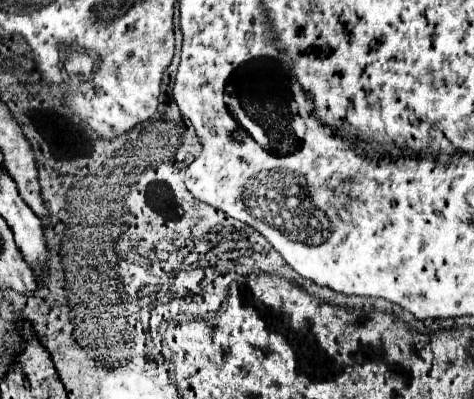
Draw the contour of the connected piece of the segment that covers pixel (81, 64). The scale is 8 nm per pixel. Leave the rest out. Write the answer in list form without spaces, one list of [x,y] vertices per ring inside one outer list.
[[[72,52],[72,54],[68,54],[68,60],[64,66],[66,66],[66,72],[70,72],[70,74],[90,74],[94,70],[94,60],[86,54]]]

